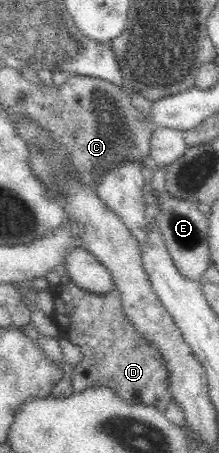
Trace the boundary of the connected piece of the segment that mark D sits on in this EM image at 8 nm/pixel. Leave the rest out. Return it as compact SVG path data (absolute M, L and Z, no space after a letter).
M64 280L53 289L52 300L52 321L57 323L62 336L79 346L83 354L72 375L73 393L91 387L109 388L129 405L150 405L165 412L172 401L169 370L162 363L157 347L129 322L121 304L121 292L115 285L107 293L94 294Z

